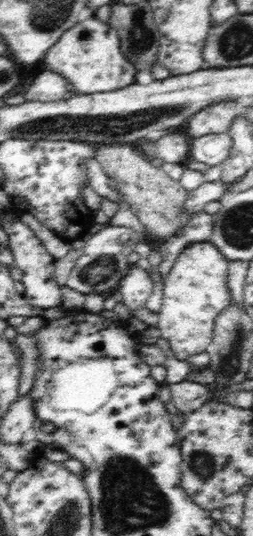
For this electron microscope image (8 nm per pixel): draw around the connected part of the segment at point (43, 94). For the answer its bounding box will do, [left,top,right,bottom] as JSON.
[24,70,68,102]

